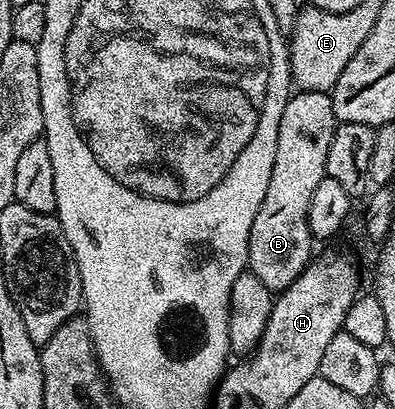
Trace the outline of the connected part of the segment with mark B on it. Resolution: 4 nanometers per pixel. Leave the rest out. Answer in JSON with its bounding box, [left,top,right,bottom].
[247,91,337,293]

